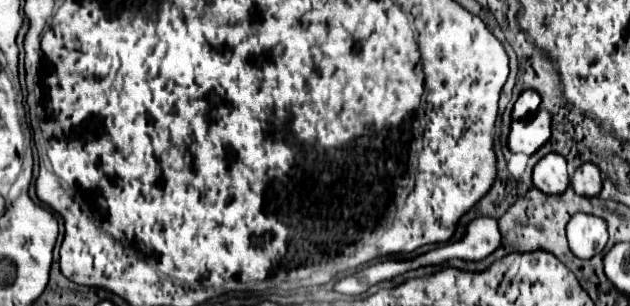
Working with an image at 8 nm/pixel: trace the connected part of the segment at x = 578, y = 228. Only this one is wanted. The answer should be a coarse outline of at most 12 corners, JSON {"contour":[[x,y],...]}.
{"contour":[[576,213],[566,225],[572,253],[594,257],[608,241],[606,221]]}

